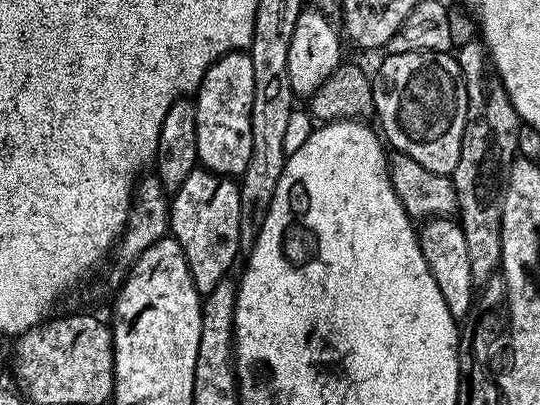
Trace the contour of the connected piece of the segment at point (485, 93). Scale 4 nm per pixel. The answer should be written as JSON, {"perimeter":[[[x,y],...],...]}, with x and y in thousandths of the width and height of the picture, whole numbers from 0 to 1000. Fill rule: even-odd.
{"perimeter":[[[878,94],[867,101],[856,121],[852,119],[846,121],[844,146],[863,215],[863,299],[859,301],[859,341],[852,351],[852,400],[844,400],[844,420],[837,442],[848,501],[844,546],[859,568],[859,600],[867,615],[867,637],[874,644],[874,686],[880,704],[891,706],[904,696],[904,686],[915,672],[924,669],[930,647],[930,486],[944,402],[959,385],[963,299],[956,281],[956,262],[948,262],[948,242],[941,222],[933,222],[930,195],[922,190],[922,178],[907,151],[907,128],[900,111],[891,96]]]}

